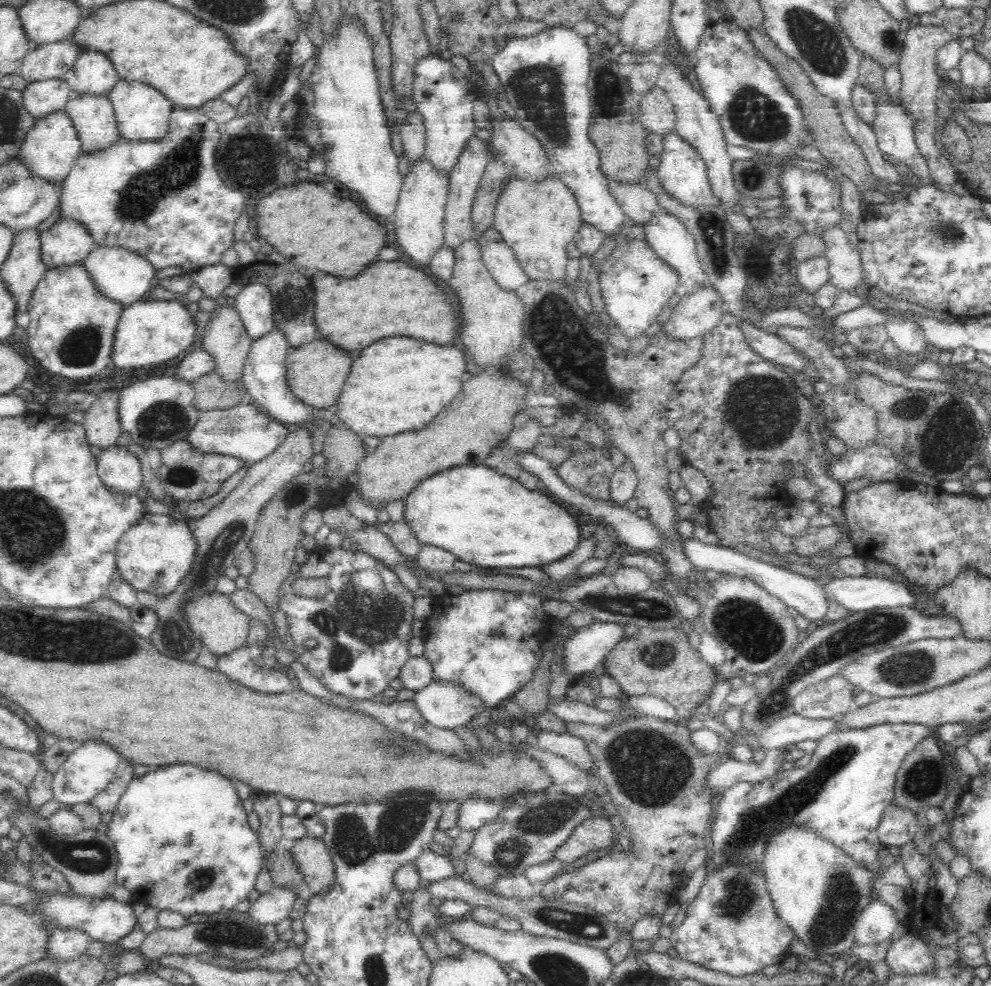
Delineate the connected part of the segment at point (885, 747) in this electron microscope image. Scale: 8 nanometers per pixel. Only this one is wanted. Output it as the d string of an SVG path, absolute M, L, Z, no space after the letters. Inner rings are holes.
M884 723L864 729L832 731L817 740L817 747L811 754L811 760L803 768L782 769L762 782L735 782L722 792L716 819L712 826L709 826L708 832L711 833L713 842L707 857L709 867L714 868L730 861L744 861L762 868L761 860L768 839L771 839L772 833L777 833L783 826L792 823L808 825L810 829L814 829L850 857L868 866L878 858L878 850L884 847L879 842L877 826L884 810L893 801L893 788L898 769L908 753L931 732L935 732L935 729L908 723Z

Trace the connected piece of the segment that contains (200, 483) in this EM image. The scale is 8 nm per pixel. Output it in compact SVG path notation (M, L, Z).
M180 439L161 450L161 465L158 467L157 475L164 492L168 492L175 501L188 500L194 504L197 500L220 492L222 483L243 466L250 465L234 456L194 450L188 440Z

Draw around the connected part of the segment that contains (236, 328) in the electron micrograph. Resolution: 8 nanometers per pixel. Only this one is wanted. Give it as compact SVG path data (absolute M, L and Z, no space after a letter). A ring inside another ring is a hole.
M216 305L203 332L201 347L214 360L214 368L224 381L240 381L244 360L252 340L233 305Z

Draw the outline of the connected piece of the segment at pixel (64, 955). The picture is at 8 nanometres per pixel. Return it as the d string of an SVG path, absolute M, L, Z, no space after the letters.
M57 928L50 932L46 954L67 961L86 953L91 941L88 933L84 933L82 929Z

